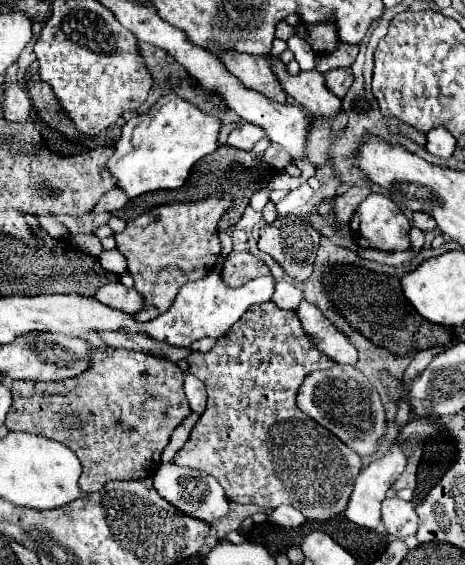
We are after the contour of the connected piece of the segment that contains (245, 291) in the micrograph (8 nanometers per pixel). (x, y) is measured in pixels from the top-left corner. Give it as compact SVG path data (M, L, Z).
M208 273L198 281L186 283L166 313L158 315L148 323L132 323L132 331L146 333L158 341L168 341L170 345L176 345L176 347L188 347L202 337L220 337L244 315L244 311L250 305L272 301L274 285L276 285L276 279L272 275L266 275L266 277L256 277L248 281L238 289L232 289L232 287L226 287L216 273Z

